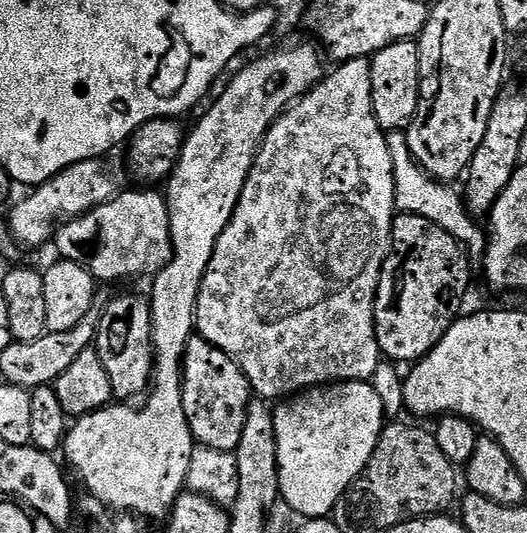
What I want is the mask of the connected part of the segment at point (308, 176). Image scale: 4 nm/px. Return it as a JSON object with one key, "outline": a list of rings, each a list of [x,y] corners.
{"outline":[[[367,59],[343,61],[270,126],[260,153],[256,155],[254,166],[246,178],[242,198],[238,198],[234,218],[230,218],[226,230],[222,230],[222,238],[218,238],[218,246],[214,246],[214,258],[210,258],[210,266],[206,266],[206,274],[202,278],[198,294],[195,331],[206,342],[225,352],[246,374],[252,384],[253,393],[269,402],[342,380],[371,381],[382,361],[382,353],[376,341],[374,302],[380,272],[392,251],[392,221],[397,212],[395,174],[388,149],[388,137],[381,128],[372,105],[371,63]]]}

